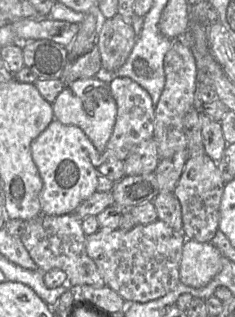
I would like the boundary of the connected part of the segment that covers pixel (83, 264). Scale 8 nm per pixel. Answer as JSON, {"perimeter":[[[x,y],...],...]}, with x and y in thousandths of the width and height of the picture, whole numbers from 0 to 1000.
{"perimeter":[[[170,669],[115,697],[98,738],[81,748],[128,811],[174,858],[251,849],[281,861],[302,909],[434,905],[447,899],[400,823],[366,792],[366,741],[345,694],[311,675],[204,678]]]}

